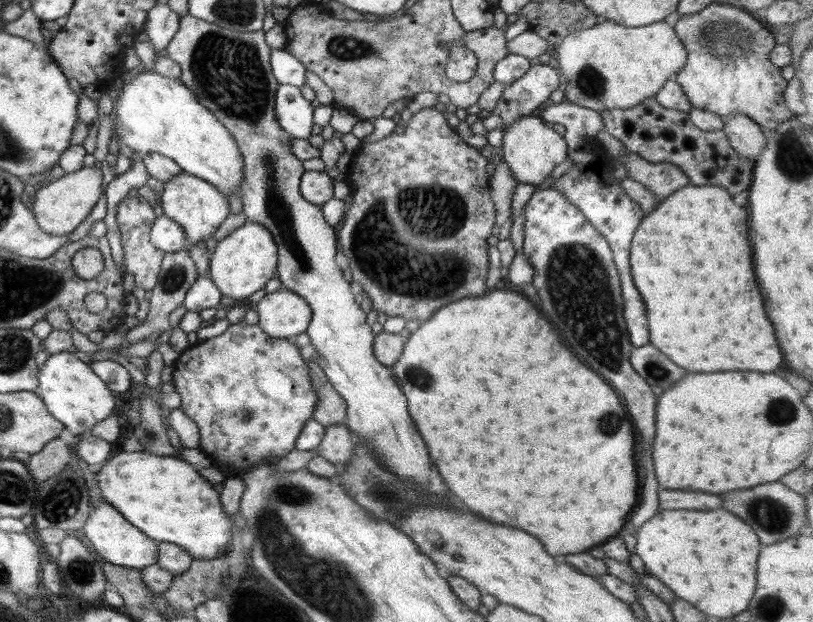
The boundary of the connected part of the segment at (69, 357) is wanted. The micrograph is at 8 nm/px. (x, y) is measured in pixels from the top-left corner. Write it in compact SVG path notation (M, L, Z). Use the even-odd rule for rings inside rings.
M64 351L50 354L39 370L38 380L39 387L35 393L44 401L48 412L65 426L65 434L68 438L90 432L95 424L113 413L115 400L112 391L99 376L96 376L90 365L78 359L74 352Z

